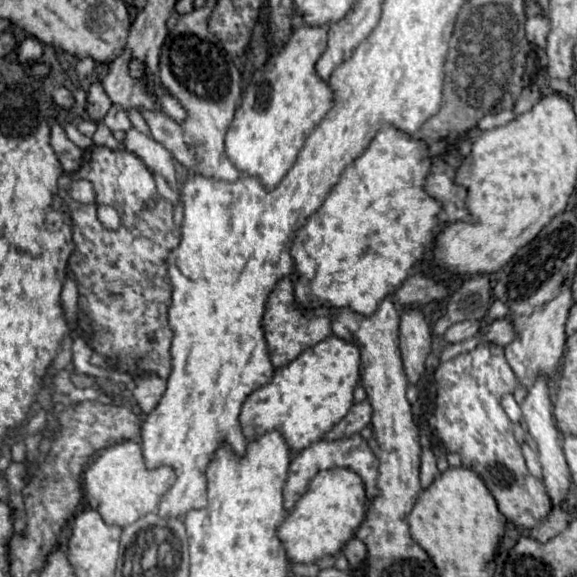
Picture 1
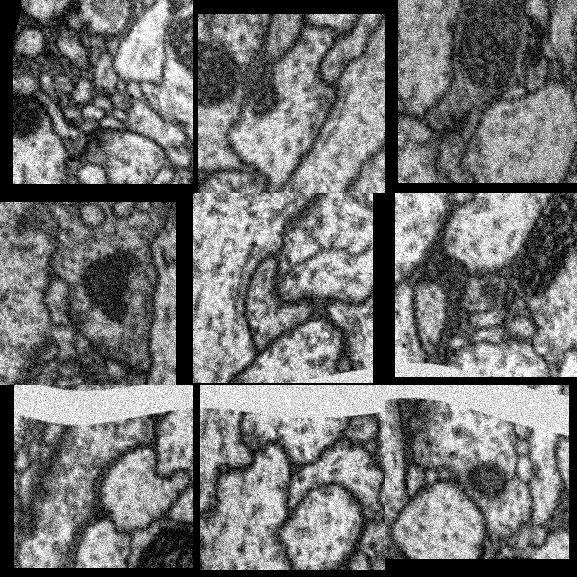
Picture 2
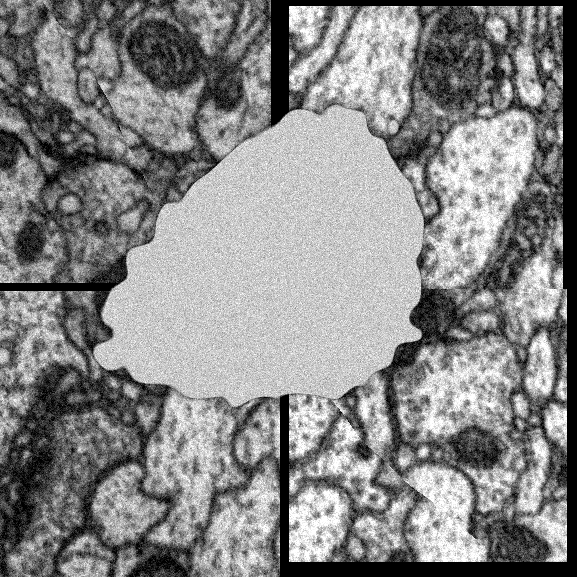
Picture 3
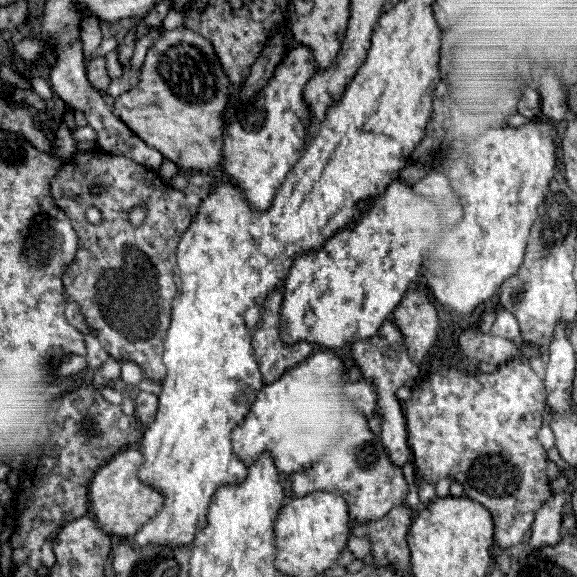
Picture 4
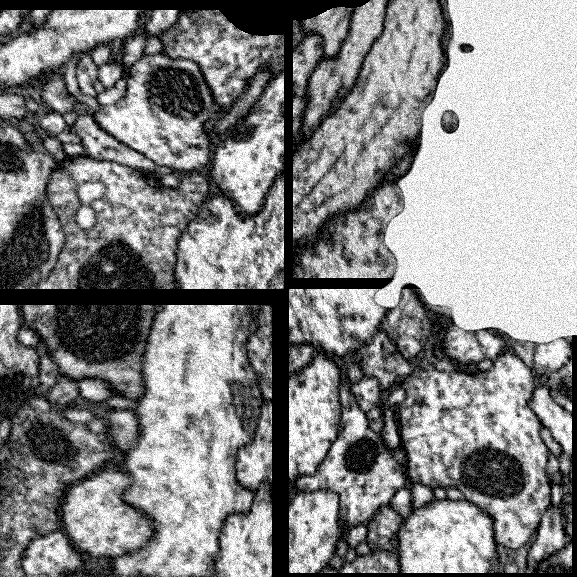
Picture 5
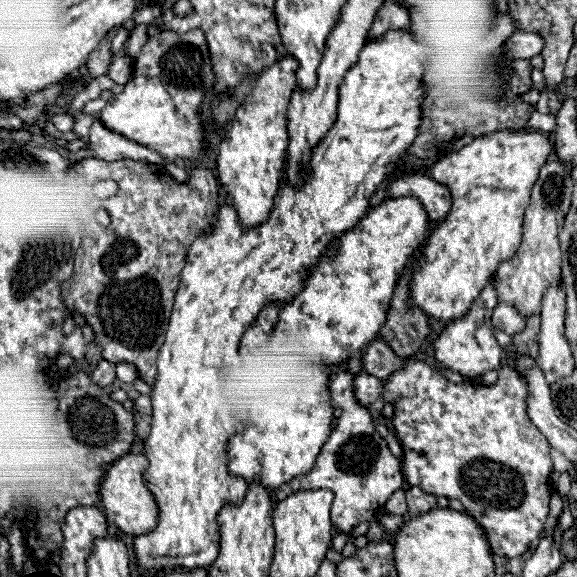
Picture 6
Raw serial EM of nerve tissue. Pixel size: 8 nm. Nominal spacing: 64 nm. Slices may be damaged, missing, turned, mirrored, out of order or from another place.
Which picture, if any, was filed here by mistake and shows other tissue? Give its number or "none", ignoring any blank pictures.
none

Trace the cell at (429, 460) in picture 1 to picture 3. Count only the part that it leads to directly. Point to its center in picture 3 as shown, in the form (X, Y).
(405, 457)

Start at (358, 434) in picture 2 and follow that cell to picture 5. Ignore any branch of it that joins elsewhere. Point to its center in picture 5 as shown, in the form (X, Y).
(369, 393)

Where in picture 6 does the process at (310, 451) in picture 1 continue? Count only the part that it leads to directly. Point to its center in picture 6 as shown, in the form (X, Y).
(354, 463)

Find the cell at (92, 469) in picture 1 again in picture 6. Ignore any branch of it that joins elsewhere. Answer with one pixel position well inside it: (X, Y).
(131, 508)

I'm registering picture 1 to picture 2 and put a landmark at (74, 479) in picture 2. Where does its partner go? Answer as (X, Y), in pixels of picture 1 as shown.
(61, 471)

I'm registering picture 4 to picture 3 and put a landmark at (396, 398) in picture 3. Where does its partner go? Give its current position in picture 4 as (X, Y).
(416, 425)

